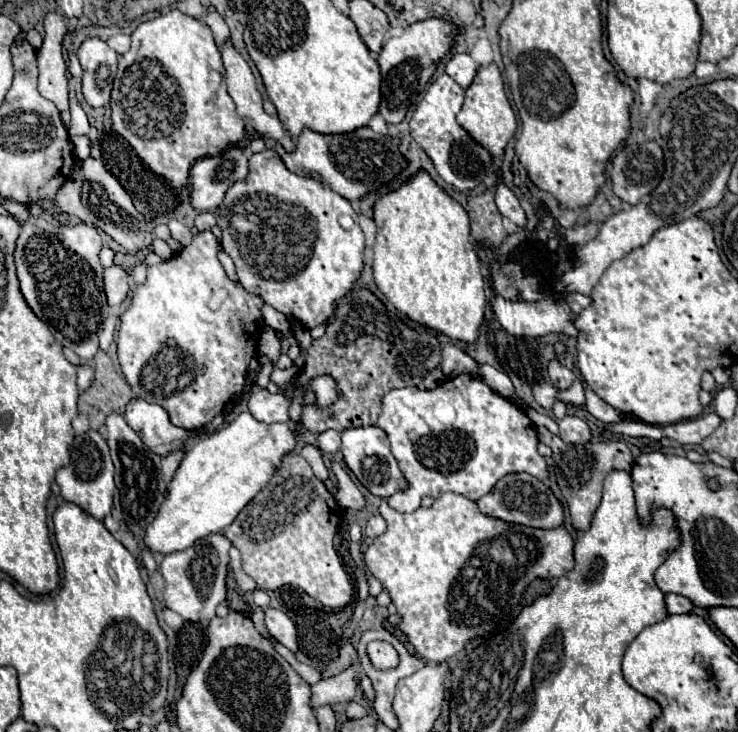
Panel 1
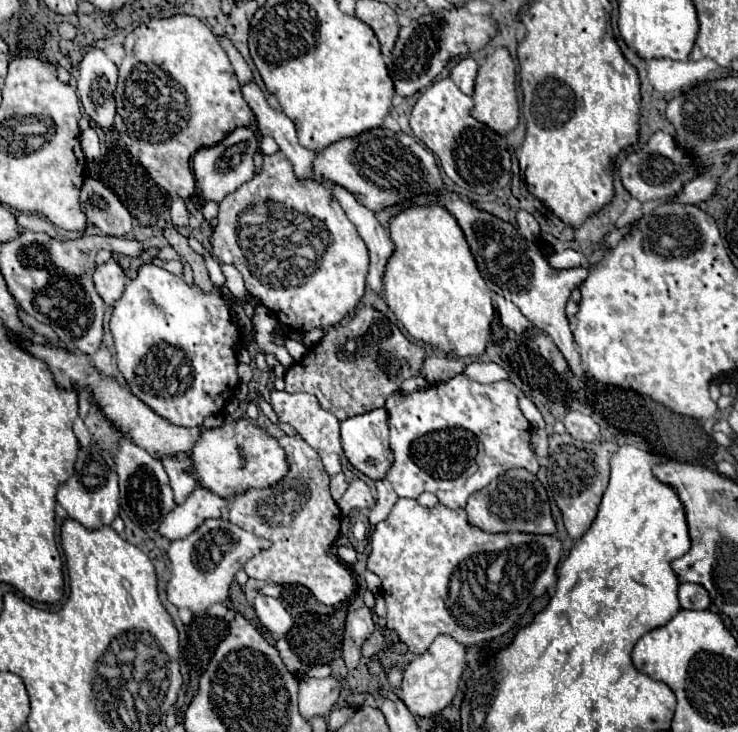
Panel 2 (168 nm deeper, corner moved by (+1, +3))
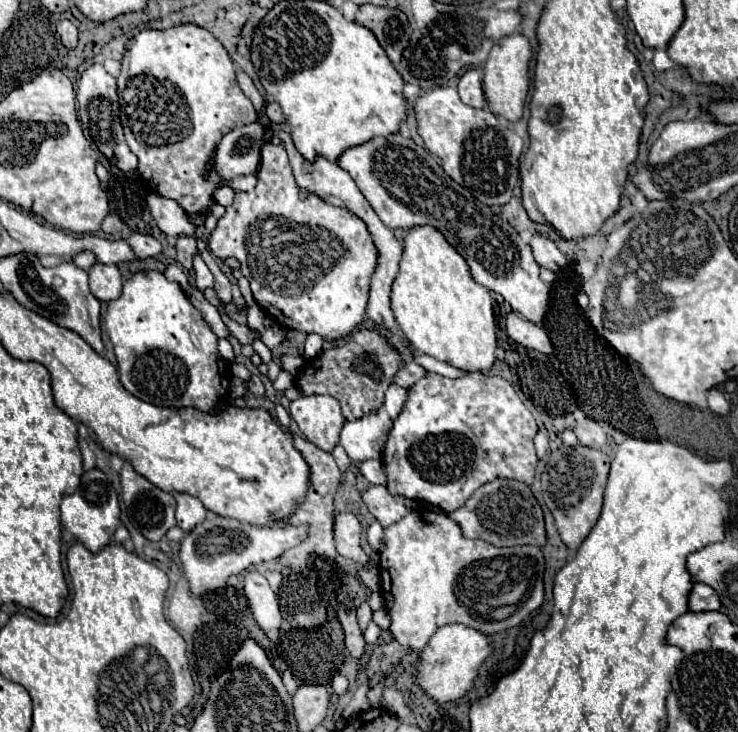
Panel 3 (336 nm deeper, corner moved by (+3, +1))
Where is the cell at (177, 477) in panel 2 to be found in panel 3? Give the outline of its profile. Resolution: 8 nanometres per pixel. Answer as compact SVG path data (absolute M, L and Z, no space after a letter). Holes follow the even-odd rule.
M175 494L175 500L177 500L177 526L183 530L183 532L189 532L193 530L193 526L201 524L205 520L205 506L189 496L189 494Z

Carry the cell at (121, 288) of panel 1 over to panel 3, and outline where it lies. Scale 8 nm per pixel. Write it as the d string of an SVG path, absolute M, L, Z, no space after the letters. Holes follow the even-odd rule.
M93 264L89 270L91 294L99 300L115 300L121 296L121 274L115 264Z

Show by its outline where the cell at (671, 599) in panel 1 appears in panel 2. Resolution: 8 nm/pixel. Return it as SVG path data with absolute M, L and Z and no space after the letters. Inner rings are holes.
M681 584L679 586L679 604L685 610L705 610L711 604L707 590L699 584Z

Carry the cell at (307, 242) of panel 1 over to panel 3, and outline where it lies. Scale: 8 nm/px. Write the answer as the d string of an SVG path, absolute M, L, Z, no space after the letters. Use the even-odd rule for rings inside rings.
M267 142L261 148L255 190L235 194L235 202L227 208L225 216L219 218L219 224L209 238L209 250L221 260L233 256L241 262L241 274L249 280L255 302L283 328L305 334L315 332L323 340L333 342L351 334L365 318L369 280L377 268L377 248L373 246L373 238L365 222L351 210L333 206L315 194L309 194L307 198L299 196L299 186L281 144Z

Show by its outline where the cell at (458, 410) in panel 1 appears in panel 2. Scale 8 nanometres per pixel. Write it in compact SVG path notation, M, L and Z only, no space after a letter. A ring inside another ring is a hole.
M463 374L413 394L395 390L385 402L385 412L395 456L387 480L397 496L419 498L419 494L431 492L441 504L461 508L473 492L485 488L509 468L525 468L537 474L531 424L519 410L517 396L519 388L509 380L481 384Z

